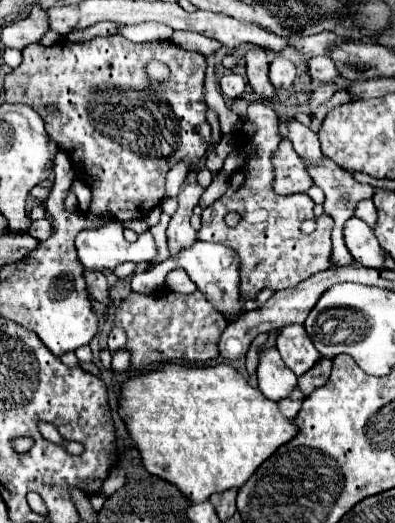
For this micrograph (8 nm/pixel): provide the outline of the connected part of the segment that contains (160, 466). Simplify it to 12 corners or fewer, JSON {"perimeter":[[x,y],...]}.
{"perimeter":[[231,365],[121,383],[145,469],[193,503],[297,433]]}

